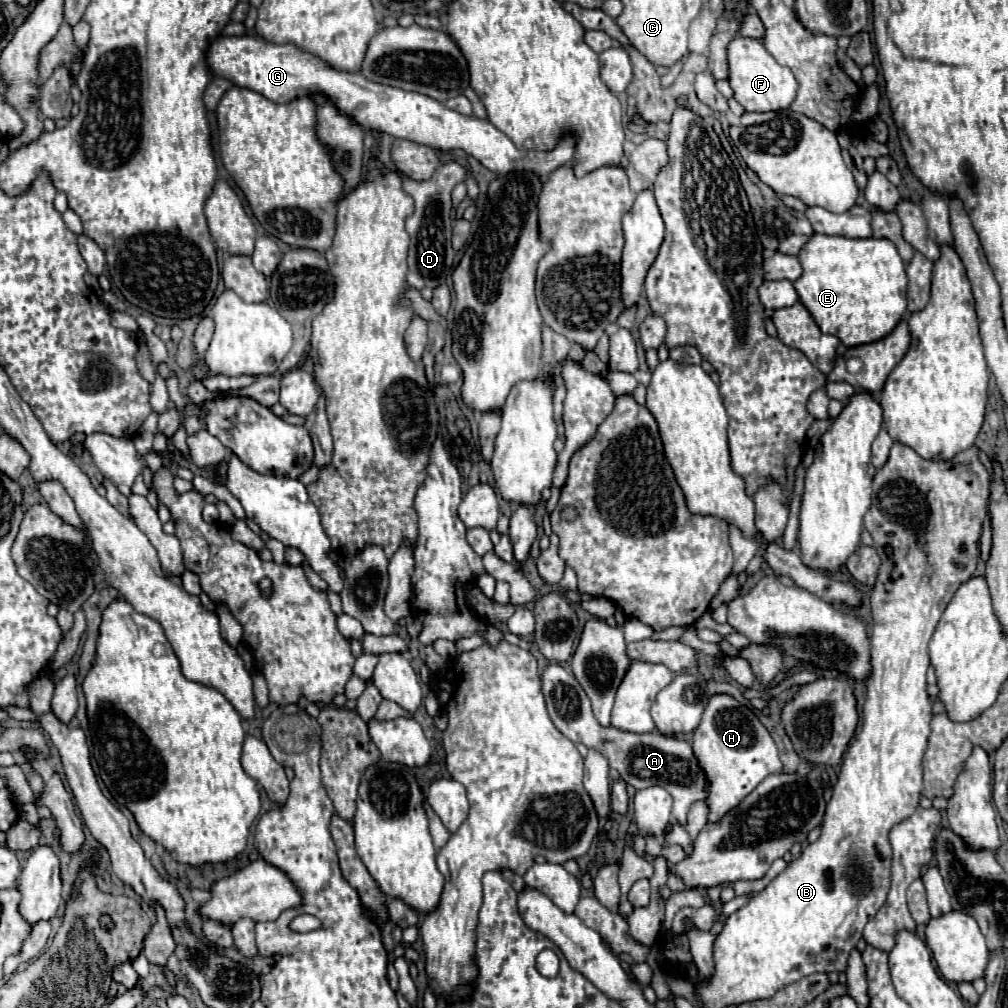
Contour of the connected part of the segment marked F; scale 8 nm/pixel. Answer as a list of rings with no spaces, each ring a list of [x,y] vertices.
[[[735,36],[727,46],[729,58],[729,84],[735,92],[735,100],[747,112],[771,112],[785,110],[797,96],[797,80],[787,66],[781,66],[763,46],[761,40]]]

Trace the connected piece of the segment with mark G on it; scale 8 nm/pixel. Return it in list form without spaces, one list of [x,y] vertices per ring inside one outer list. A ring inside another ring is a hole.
[[[247,34],[245,36],[219,36],[219,38],[215,38],[215,42],[211,42],[211,46],[207,46],[207,66],[211,66],[211,74],[227,78],[229,82],[233,82],[237,86],[255,90],[255,92],[263,94],[265,98],[269,98],[273,102],[289,102],[297,96],[309,96],[311,92],[323,92],[325,96],[329,96],[337,104],[337,108],[341,112],[353,116],[365,128],[375,128],[375,130],[385,132],[393,138],[413,140],[413,142],[419,142],[419,144],[427,144],[431,148],[441,148],[441,150],[461,148],[469,156],[477,158],[485,168],[489,168],[491,172],[495,172],[499,176],[515,172],[515,170],[529,170],[529,172],[535,172],[539,176],[547,176],[553,170],[565,166],[573,158],[573,146],[575,146],[573,136],[565,136],[563,142],[549,152],[519,150],[489,120],[479,120],[475,116],[463,116],[459,112],[449,110],[445,104],[441,104],[433,98],[427,98],[423,94],[415,94],[415,92],[407,92],[407,90],[399,90],[399,88],[393,88],[393,86],[383,86],[379,82],[371,82],[371,80],[363,78],[363,74],[339,72],[339,70],[331,68],[329,64],[325,64],[323,60],[315,58],[313,54],[299,50],[297,46],[291,46],[291,44],[271,44],[271,42],[261,40],[259,36],[247,36]]]

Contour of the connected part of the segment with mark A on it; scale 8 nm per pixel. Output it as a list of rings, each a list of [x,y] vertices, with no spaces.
[[[547,664],[541,674],[541,692],[545,696],[547,712],[555,724],[555,728],[567,736],[575,744],[585,744],[587,748],[595,748],[609,758],[611,768],[619,770],[623,780],[635,790],[643,790],[647,786],[663,786],[673,798],[673,818],[681,824],[687,818],[687,810],[695,800],[703,800],[707,796],[705,786],[707,778],[697,764],[697,758],[691,746],[685,740],[675,736],[665,736],[659,732],[649,734],[631,734],[617,730],[613,726],[603,728],[593,712],[585,690],[579,686],[573,674],[569,674],[561,664]]]

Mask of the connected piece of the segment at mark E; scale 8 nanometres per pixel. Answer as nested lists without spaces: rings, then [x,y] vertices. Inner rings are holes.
[[[813,234],[807,240],[807,246],[803,246],[803,250],[797,254],[797,258],[803,268],[803,274],[799,276],[799,280],[795,280],[799,300],[807,306],[821,332],[837,336],[845,346],[859,346],[881,340],[907,314],[905,264],[891,240]]]

